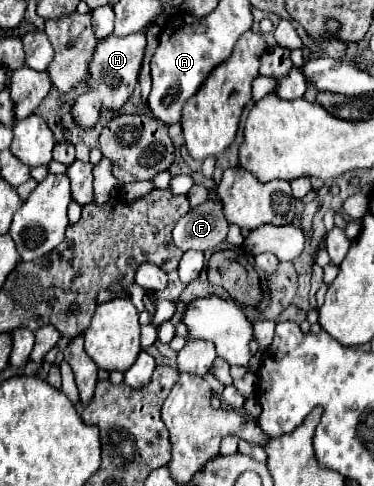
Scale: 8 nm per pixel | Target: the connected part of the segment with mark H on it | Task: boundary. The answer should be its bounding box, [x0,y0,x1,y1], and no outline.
[71,31,145,131]

